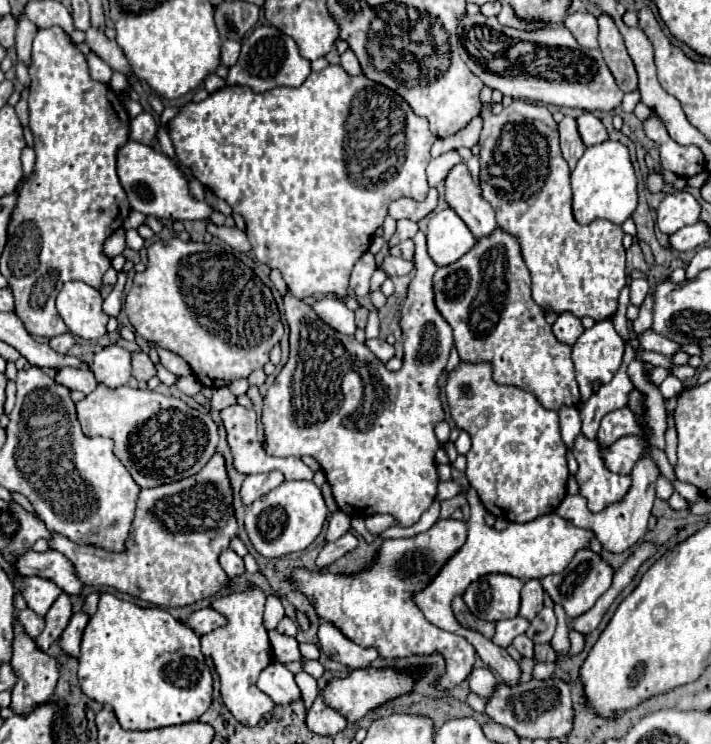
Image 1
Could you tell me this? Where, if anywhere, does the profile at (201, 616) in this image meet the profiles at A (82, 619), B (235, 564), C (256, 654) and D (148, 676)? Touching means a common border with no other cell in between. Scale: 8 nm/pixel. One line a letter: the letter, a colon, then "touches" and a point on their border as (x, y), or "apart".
A: apart
B: apart
C: touches (221, 626)
D: touches (193, 629)

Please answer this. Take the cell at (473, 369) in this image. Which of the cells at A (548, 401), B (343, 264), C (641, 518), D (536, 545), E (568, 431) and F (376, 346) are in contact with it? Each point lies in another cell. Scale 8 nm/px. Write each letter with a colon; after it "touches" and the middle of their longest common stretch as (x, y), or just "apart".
A: touches (510, 383)
B: apart
C: touches (561, 502)
D: touches (533, 518)
E: touches (560, 431)
F: apart

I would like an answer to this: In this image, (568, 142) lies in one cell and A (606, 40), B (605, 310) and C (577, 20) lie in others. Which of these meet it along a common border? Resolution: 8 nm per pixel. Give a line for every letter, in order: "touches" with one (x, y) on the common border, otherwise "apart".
A: apart
B: touches (560, 150)
C: apart

